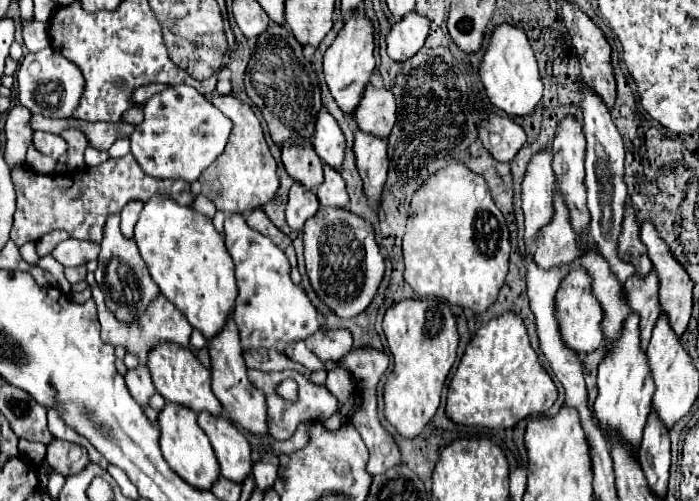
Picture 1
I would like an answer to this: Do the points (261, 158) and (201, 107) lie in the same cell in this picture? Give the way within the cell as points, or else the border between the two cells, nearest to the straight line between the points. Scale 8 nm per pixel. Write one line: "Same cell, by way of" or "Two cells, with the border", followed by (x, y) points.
Two cells, with the border (201, 180), (201, 173), (207, 167), (210, 167), (225, 150), (232, 129), (231, 120), (226, 115), (223, 115), (212, 104), (212, 101)

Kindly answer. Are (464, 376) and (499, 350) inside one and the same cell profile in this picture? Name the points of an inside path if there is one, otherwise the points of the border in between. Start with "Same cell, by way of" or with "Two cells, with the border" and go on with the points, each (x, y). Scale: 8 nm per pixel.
Same cell, by way of (464, 375), (490, 366)

